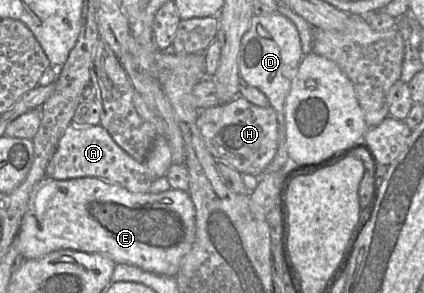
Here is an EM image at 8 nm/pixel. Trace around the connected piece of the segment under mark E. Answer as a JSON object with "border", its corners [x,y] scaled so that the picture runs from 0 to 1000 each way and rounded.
{"border":[[[222,604],[160,614],[97,611],[78,642],[38,823],[59,884],[90,884],[125,857],[167,850],[236,867],[271,901],[304,901],[384,942],[415,945],[429,881],[446,860],[462,799],[460,706],[441,652],[399,645],[363,662],[316,659]]]}

